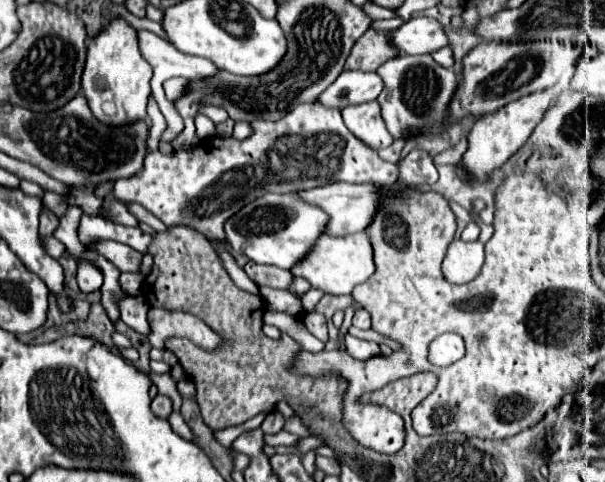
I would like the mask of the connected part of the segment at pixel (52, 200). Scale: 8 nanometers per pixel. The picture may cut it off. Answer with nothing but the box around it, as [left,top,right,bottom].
[43,191,67,217]

